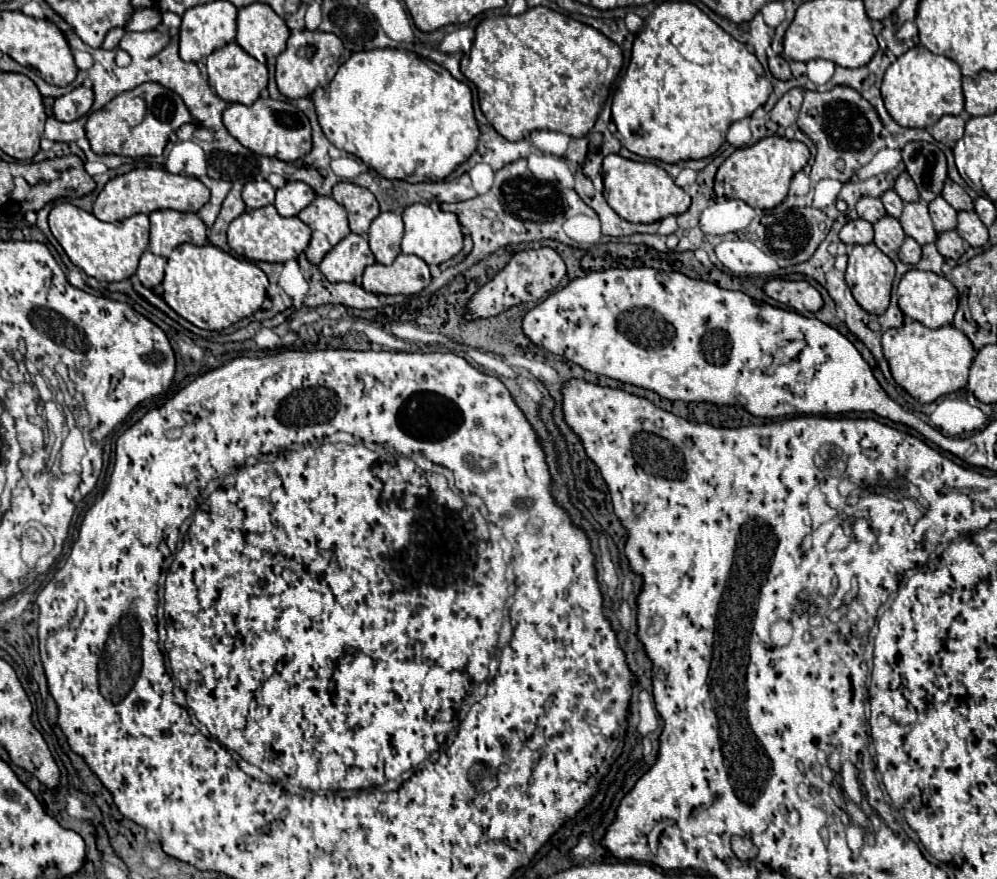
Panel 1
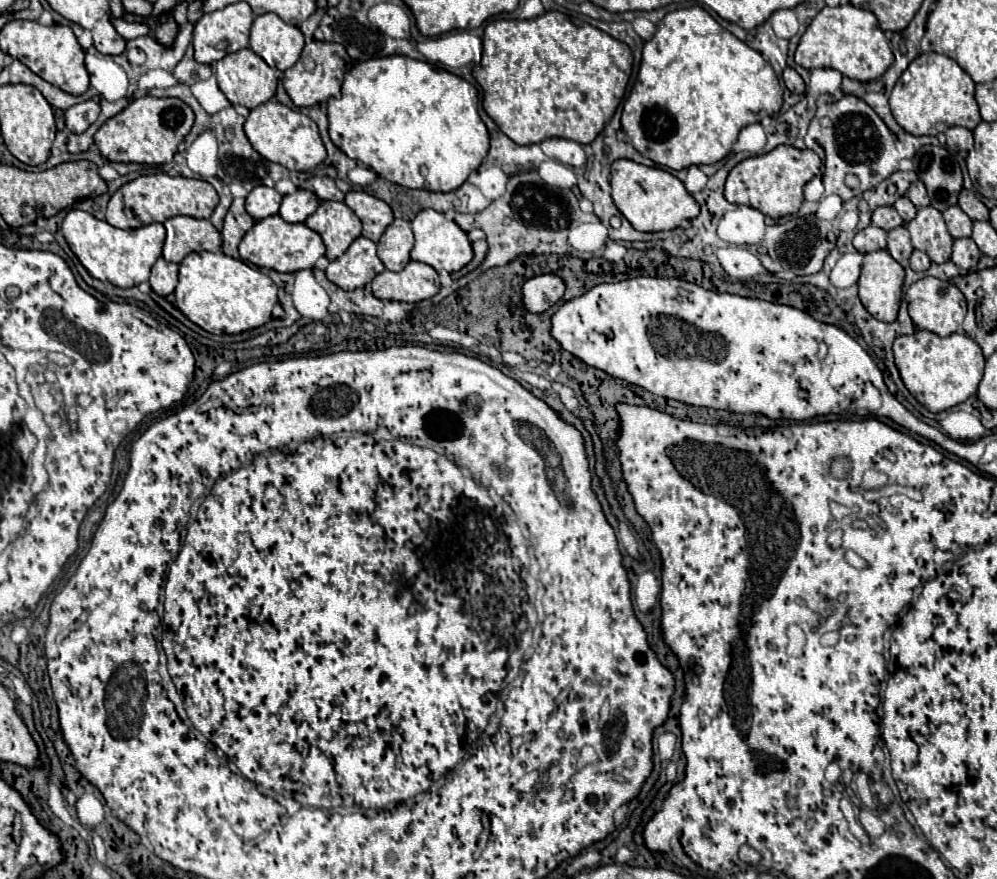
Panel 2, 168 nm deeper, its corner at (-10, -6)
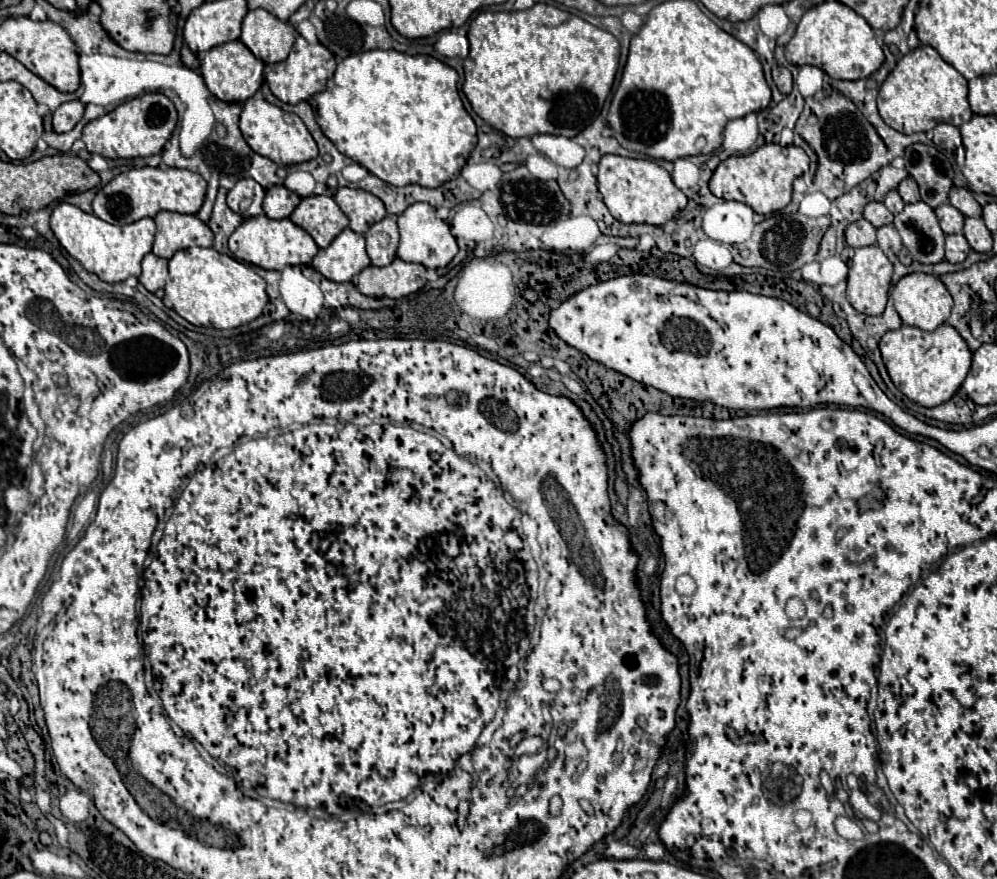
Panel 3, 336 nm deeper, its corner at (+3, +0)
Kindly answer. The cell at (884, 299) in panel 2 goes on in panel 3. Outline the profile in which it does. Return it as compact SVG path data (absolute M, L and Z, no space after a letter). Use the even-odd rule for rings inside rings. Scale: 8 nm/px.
M860 247L848 273L846 297L864 315L882 315L892 279L892 263L880 247Z

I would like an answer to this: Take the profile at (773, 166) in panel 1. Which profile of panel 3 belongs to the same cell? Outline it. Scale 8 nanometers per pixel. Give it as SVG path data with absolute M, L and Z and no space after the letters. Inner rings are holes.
M778 143L762 145L750 155L724 159L710 179L710 191L716 197L740 201L756 213L768 215L784 209L792 199L792 181L808 171L808 155L800 147L782 147Z

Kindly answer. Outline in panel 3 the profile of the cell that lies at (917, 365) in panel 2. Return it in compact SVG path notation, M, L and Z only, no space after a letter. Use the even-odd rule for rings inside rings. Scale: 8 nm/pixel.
M948 323L940 325L932 333L910 325L902 325L896 331L888 331L880 339L880 353L892 383L908 399L916 401L922 407L936 407L946 403L960 389L972 363L972 351L968 349L966 341Z

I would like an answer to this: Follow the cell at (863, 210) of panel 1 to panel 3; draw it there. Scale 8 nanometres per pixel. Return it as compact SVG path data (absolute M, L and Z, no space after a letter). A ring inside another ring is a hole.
M872 201L866 205L864 209L864 217L874 225L874 227L884 227L884 225L890 225L894 215L884 207L884 203L880 201Z

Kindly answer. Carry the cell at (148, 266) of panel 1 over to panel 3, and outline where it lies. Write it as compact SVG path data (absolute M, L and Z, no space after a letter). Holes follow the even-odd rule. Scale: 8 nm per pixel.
M148 253L142 261L142 275L138 277L138 281L152 293L156 293L158 289L164 287L168 277L168 261L162 257L156 257L154 253Z

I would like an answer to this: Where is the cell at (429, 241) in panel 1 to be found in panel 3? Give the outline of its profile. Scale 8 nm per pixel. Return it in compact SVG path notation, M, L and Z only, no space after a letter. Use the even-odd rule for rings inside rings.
M414 203L402 215L398 215L398 229L400 229L398 257L404 261L438 269L438 267L446 267L458 253L458 245L454 235L450 233L450 225L438 219L436 211L428 203Z

